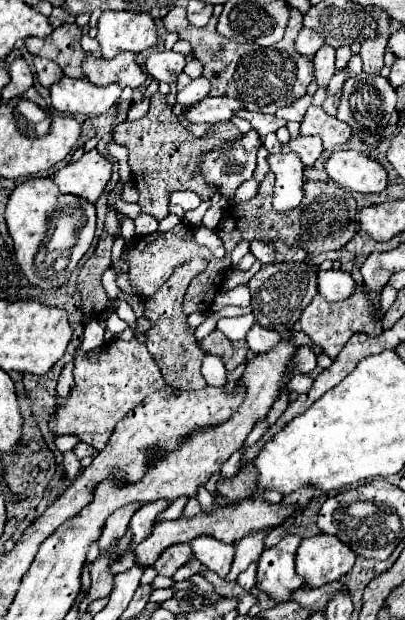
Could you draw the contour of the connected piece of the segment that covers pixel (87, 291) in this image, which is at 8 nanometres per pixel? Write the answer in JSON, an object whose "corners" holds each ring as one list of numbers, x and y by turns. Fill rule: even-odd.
{"corners":[[104,233,98,241,98,247,94,255,86,261,78,275,78,291,82,295,82,309,84,309,84,321,96,317,102,313,108,305,108,297,104,293,104,287,100,283,102,273,112,265,110,253,112,253,112,237]]}

